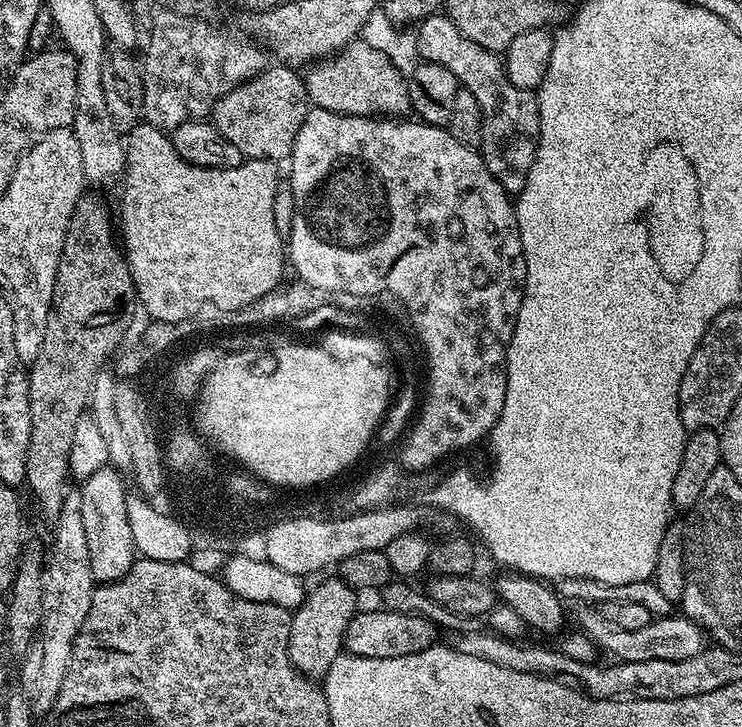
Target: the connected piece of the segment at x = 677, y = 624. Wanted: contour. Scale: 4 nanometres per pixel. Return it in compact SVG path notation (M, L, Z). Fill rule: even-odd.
M580 606L576 609L575 627L590 637L601 653L609 652L609 657L620 662L650 662L662 658L666 662L678 662L682 658L691 658L706 646L706 633L694 621L683 614L653 618L642 630L622 630L600 613L599 607Z

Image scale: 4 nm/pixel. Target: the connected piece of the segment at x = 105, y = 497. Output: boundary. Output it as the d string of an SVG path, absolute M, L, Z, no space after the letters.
M116 467L94 470L78 488L82 527L86 529L86 547L90 550L90 570L97 585L121 580L138 559L133 531L127 514L129 493L124 492L125 477Z

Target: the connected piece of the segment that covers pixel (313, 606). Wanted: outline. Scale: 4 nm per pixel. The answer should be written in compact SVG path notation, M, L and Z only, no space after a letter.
M324 580L307 589L304 601L292 612L288 653L290 662L309 678L323 678L330 670L334 658L342 655L344 631L357 611L357 593L345 580Z

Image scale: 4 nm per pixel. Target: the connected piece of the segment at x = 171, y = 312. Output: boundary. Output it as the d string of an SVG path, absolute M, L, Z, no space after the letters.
M137 122L127 129L124 140L124 197L120 200L118 208L118 224L122 231L122 251L126 257L132 281L136 287L136 298L141 309L149 312L151 319L161 320L164 323L178 323L183 320L195 321L196 309L203 303L218 304L221 308L232 308L248 303L248 300L258 300L285 279L284 264L286 268L286 240L278 234L278 226L274 226L274 194L281 187L282 180L276 173L277 165L271 160L249 160L233 168L203 168L194 166L183 160L174 150L172 137L163 128L155 128L147 122Z

